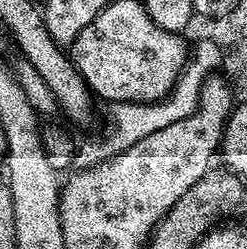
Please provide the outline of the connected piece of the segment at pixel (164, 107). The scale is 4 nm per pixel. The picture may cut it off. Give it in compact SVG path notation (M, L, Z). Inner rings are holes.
M181 76L176 80L175 86L161 100L140 101L138 103L111 103L108 112L108 124L104 135L96 134L86 137L82 142L77 143L74 156L72 158L71 169L80 171L88 169L93 164L98 164L112 156L125 152L135 142L141 141L149 134L162 130L171 123L178 122L179 119L189 117L196 109L196 99L199 91L191 89Z

